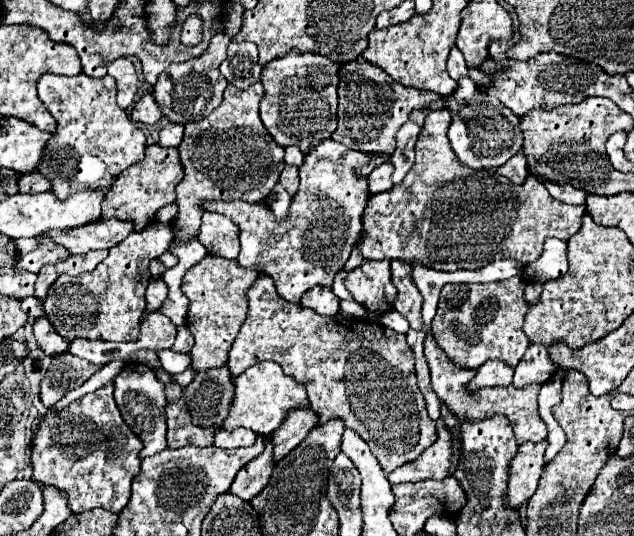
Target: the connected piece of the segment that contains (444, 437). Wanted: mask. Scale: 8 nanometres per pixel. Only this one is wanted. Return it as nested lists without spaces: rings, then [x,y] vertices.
[[[438,421],[438,441],[424,451],[424,455],[404,467],[398,467],[392,475],[388,475],[390,483],[418,483],[426,479],[444,479],[448,477],[452,461],[452,433],[448,425]]]

